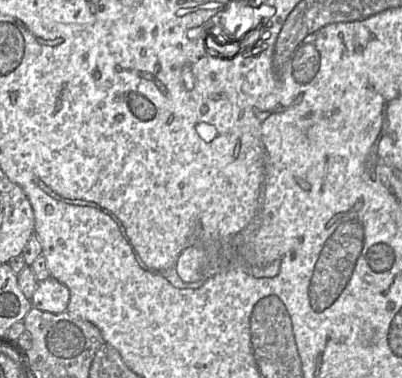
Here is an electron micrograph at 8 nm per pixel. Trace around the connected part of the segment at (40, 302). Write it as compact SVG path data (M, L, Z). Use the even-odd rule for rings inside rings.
M49 276L37 283L31 298L32 307L50 313L62 313L67 310L70 299L69 289Z

